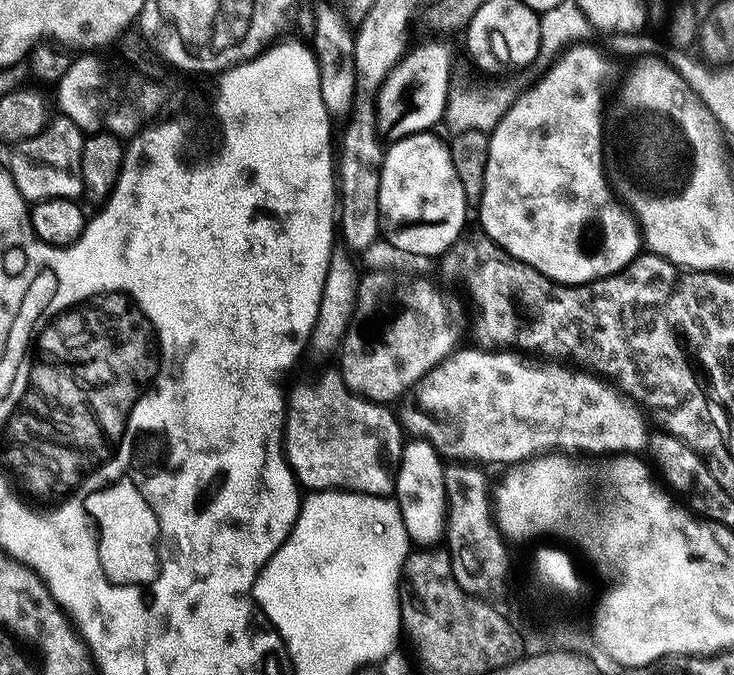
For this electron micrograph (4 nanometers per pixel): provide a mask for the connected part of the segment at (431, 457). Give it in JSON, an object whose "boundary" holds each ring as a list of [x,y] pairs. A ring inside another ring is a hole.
{"boundary":[[[409,439],[400,455],[400,469],[396,472],[396,491],[394,499],[400,505],[400,513],[406,526],[409,541],[416,546],[436,546],[445,539],[448,527],[448,490],[444,481],[446,464],[435,446],[425,440]]]}

